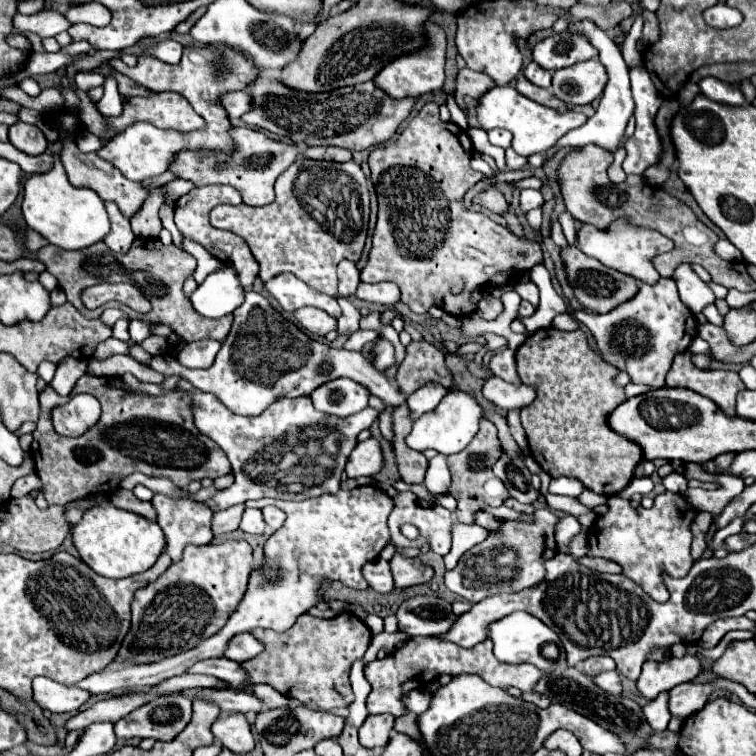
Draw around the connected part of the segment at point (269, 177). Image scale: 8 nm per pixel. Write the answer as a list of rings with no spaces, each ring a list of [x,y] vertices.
[[[233,127],[231,135],[235,137],[235,143],[239,145],[239,149],[231,157],[227,157],[223,153],[185,151],[179,157],[175,157],[175,165],[171,165],[171,171],[177,173],[181,179],[193,181],[197,187],[213,185],[213,183],[231,185],[241,193],[243,203],[247,203],[247,205],[271,203],[275,199],[275,193],[273,193],[275,179],[299,157],[301,149],[297,145],[273,141],[265,133],[249,129],[249,127]]]

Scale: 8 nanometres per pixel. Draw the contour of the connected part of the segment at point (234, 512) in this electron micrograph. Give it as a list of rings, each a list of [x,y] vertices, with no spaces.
[[[233,505],[231,509],[225,509],[223,513],[213,515],[213,525],[215,525],[215,537],[221,537],[225,533],[231,533],[239,527],[241,515],[245,511],[245,505]]]

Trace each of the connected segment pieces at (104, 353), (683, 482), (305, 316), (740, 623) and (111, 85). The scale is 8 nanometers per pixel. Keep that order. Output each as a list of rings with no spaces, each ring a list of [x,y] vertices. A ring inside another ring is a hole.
[[[111,337],[111,339],[103,341],[103,345],[99,345],[99,349],[95,349],[93,357],[97,357],[97,359],[107,359],[107,357],[117,355],[117,353],[129,355],[129,349],[131,349],[129,343],[121,343],[121,341],[117,341],[117,339]]]
[[[671,473],[662,479],[663,485],[666,490],[673,493],[681,493],[688,488],[688,480],[681,474]]]
[[[303,307],[295,311],[297,321],[315,335],[327,335],[329,331],[337,331],[337,319],[327,315],[317,307]]]
[[[747,617],[717,619],[717,621],[713,621],[713,623],[703,631],[703,635],[701,635],[701,639],[699,639],[699,645],[701,645],[703,649],[711,649],[711,647],[715,647],[715,645],[725,637],[725,633],[729,633],[729,631],[733,631],[733,629],[753,629],[753,627],[755,627],[755,623],[749,621]]]
[[[107,77],[105,83],[103,83],[103,87],[105,87],[105,95],[103,95],[103,99],[97,103],[99,113],[105,115],[105,117],[119,117],[121,111],[123,111],[123,99],[121,99],[121,95],[119,95],[119,91],[117,91],[115,79]]]

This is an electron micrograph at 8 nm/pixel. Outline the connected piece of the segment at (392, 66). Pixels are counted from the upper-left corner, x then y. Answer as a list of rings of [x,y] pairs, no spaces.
[[[427,23],[425,29],[429,35],[429,45],[425,49],[411,53],[411,55],[403,55],[403,57],[387,63],[385,69],[381,69],[381,73],[375,77],[375,83],[385,93],[391,93],[391,97],[395,97],[395,99],[419,97],[419,95],[433,93],[443,87],[443,81],[445,81],[445,71],[443,71],[445,69],[445,31],[435,23]]]

